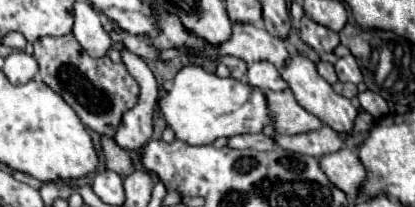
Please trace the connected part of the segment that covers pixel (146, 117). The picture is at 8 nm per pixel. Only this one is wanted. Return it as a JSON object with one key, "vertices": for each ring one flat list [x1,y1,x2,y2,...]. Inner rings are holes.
{"vertices":[[123,50,121,58,127,70,139,82,141,96,139,96,139,102,123,116,117,128,117,134,113,138,123,150,137,152,139,148,143,148,143,144,151,140,151,134,153,134,153,110,157,106,157,82,149,66,139,56,135,56,129,50]]}

